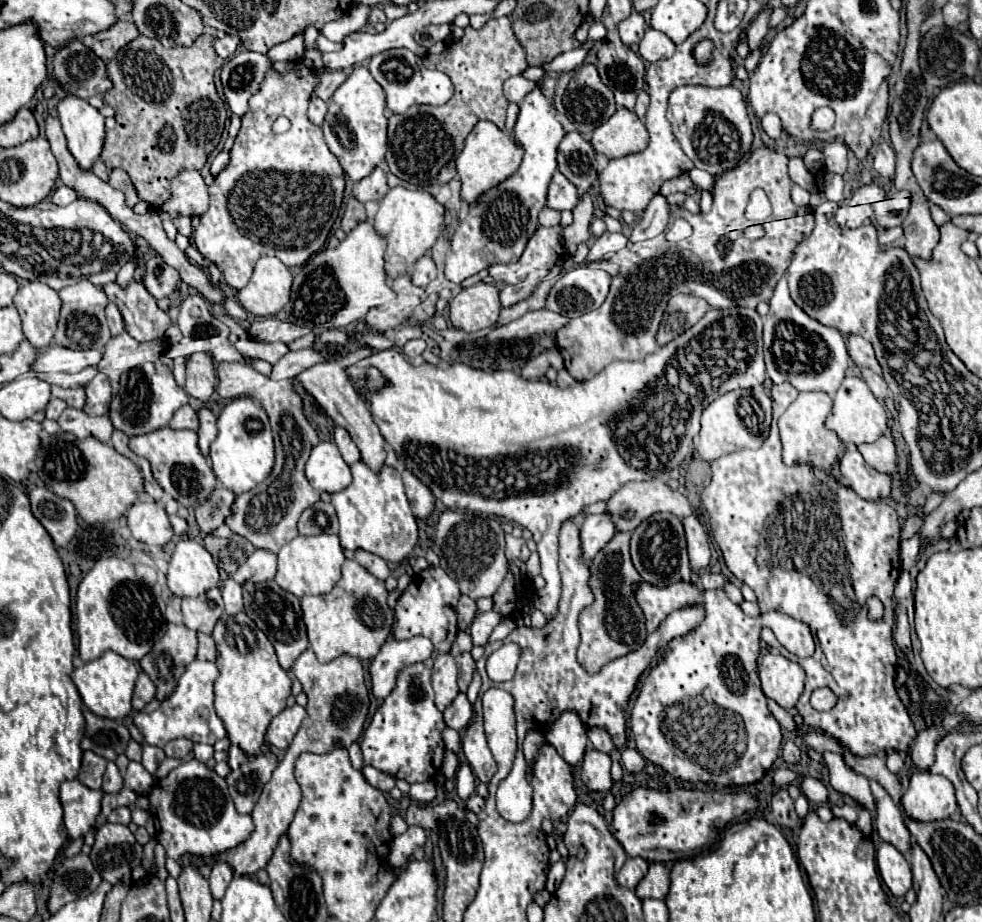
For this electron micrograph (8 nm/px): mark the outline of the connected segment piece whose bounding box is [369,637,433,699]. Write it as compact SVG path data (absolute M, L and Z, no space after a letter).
M389 637L377 657L371 661L369 673L373 683L373 695L377 699L385 699L397 683L397 673L401 673L401 669L405 669L407 665L429 659L431 651L433 643L427 637L411 637L405 641Z

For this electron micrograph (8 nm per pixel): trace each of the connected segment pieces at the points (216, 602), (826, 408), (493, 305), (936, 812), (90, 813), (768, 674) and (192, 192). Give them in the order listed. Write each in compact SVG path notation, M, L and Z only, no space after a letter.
M209 589L195 599L183 599L183 623L199 633L211 635L217 619L223 615L223 601L219 589Z
M821 391L813 393L799 393L797 399L787 407L787 411L779 417L779 433L783 441L783 461L793 465L797 461L805 461L821 471L831 471L837 463L841 441L837 433L825 429L825 419L831 411L831 397Z
M477 283L467 289L461 289L449 303L451 323L459 331L479 331L493 327L501 311L499 289L491 283Z
M919 771L911 775L901 805L905 815L915 821L947 819L959 809L953 783L947 777L933 775L929 771Z
M77 779L65 781L61 785L61 803L65 811L65 827L67 833L73 839L83 837L91 825L95 823L95 817L101 813L101 789L89 789L81 785Z
M767 653L761 659L759 669L761 689L763 693L777 701L783 709L795 707L803 693L805 685L805 671L795 661L789 661L781 653Z
M181 171L171 181L171 197L157 209L161 219L175 219L179 215L203 215L209 207L207 185L199 171Z

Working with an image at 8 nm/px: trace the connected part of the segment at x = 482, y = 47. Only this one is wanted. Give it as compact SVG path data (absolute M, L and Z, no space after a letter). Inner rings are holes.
M499 17L489 19L481 29L465 27L459 41L451 43L439 55L427 55L423 63L449 75L455 93L445 105L415 105L401 115L389 115L389 151L385 161L399 179L429 187L449 183L455 177L455 161L477 121L489 119L495 121L499 129L505 127L507 99L501 87L505 79L521 75L527 69L527 61L521 43L513 35L511 19Z

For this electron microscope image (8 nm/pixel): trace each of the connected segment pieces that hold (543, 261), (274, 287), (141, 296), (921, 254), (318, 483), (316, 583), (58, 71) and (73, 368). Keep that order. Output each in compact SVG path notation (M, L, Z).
M539 227L529 239L525 253L517 263L497 263L489 267L489 275L501 283L519 283L531 271L553 269L559 263L559 257L565 255L561 245L561 227Z
M261 257L249 285L237 295L239 303L255 317L275 315L289 303L291 281L291 271L277 257Z
M117 283L103 285L103 291L109 301L117 303L125 319L129 335L137 341L161 339L170 326L169 315L161 311L149 291L141 283L131 283L127 289L121 289Z
M913 191L911 209L907 219L903 221L905 243L903 247L913 259L931 259L931 251L939 241L939 227L933 223L929 215L929 199L921 191Z
M325 441L313 447L305 465L305 475L315 489L327 493L337 493L351 483L351 469L343 461L333 441Z
M321 533L315 537L299 535L281 547L277 557L279 557L279 567L275 575L277 585L285 591L291 591L297 597L329 593L333 585L337 585L337 581L341 579L341 565L345 563L345 555L339 545L339 537L327 535L327 533Z
M77 39L55 53L53 77L67 93L81 99L103 95L113 85L105 73L105 63Z
M51 345L49 349L39 353L39 359L33 365L33 371L63 371L63 373L77 373L85 367L95 367L101 361L103 353L95 349L65 349L59 345Z

